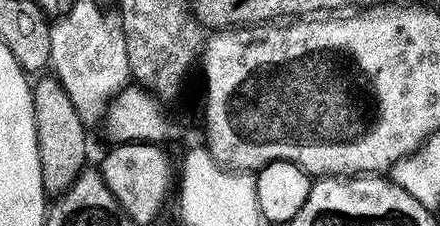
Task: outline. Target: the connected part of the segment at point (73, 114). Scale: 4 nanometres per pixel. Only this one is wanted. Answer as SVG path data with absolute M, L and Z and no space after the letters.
M44 74L37 80L40 81L32 84L32 101L38 162L42 166L44 191L49 197L55 198L64 195L64 191L76 183L76 179L89 163L88 130L84 117L78 114L74 102L70 102L70 94L66 94L62 82L55 75Z

